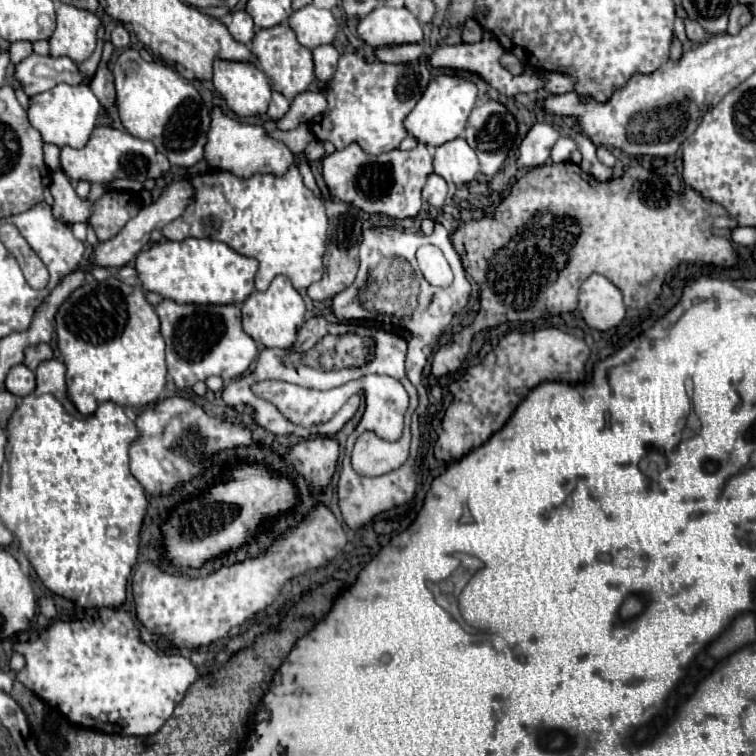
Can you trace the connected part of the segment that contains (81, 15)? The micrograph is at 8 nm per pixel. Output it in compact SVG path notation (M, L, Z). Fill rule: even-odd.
M61 3L57 7L57 27L49 39L51 55L71 57L77 65L83 63L95 51L99 27L97 15Z

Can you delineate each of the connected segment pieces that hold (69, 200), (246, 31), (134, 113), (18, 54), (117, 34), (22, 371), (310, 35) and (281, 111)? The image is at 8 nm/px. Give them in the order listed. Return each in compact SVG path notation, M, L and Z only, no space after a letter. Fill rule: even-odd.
M57 171L51 179L51 193L53 193L53 213L55 217L59 217L59 221L67 223L67 225L73 225L73 223L85 223L87 225L87 241L95 247L99 241L97 241L97 235L95 231L91 229L89 225L89 219L91 219L91 205L93 201L89 199L83 199L75 193L75 187L71 185L71 181L65 177L63 171Z
M235 11L233 13L233 21L229 25L229 33L233 35L235 41L239 43L249 43L255 35L255 29L253 29L253 19L245 13L245 11Z
M125 49L115 65L117 113L123 127L143 141L151 141L175 167L189 169L203 157L205 135L209 129L209 107L197 89L187 85L177 71L161 61L147 63L137 49Z
M19 41L19 43L13 43L11 49L9 49L9 55L11 55L11 63L19 63L23 61L25 57L29 57L33 53L33 45L29 41Z
M117 25L113 31L111 31L111 43L117 47L117 49L123 49L123 47L127 47L129 45L129 33L127 33L127 29L123 27L123 25Z
M15 365L7 373L5 387L9 393L23 397L35 389L35 373L31 369L27 369L25 365Z
M307 5L289 17L289 25L297 35L297 41L307 49L315 49L325 43L333 43L337 33L337 21L327 9Z
M273 91L273 99L271 99L271 103L269 103L267 115L269 115L273 121L277 121L277 119L281 119L281 117L289 111L289 105L291 105L291 101L289 101L283 93Z

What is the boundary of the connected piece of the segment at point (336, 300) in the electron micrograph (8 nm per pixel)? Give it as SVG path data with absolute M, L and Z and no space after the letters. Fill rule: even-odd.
M351 285L347 287L345 291L337 293L333 297L333 313L339 321L363 321L363 319L373 319L373 313L367 311L365 307L361 307L359 303L359 287L357 285Z

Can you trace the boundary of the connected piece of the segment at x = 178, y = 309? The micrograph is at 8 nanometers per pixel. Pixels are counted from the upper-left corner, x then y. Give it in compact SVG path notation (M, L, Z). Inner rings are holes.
M165 299L161 305L155 307L155 311L161 319L161 335L167 345L165 351L169 375L179 389L193 387L195 381L205 381L211 375L219 375L223 381L235 379L243 375L257 357L257 345L241 327L241 311L237 305L179 305L175 301Z

